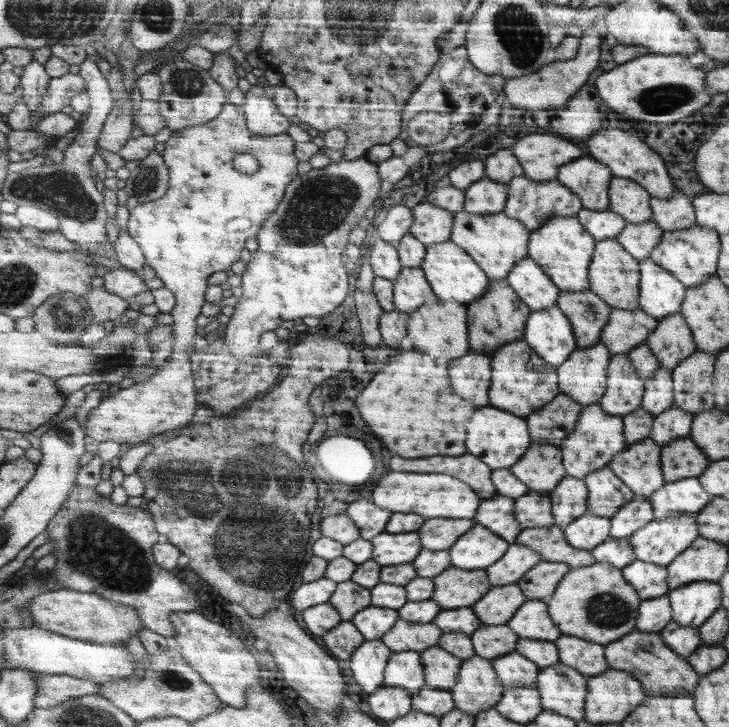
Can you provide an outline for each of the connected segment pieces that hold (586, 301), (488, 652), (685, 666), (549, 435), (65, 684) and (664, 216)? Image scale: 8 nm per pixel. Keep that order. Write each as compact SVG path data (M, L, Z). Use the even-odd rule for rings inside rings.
M586 288L582 292L566 292L559 295L558 308L570 320L575 344L580 349L594 347L601 341L602 328L606 326L613 310L611 305L600 300L596 293Z
M484 626L470 635L475 655L490 660L514 652L518 638L508 626Z
M634 630L622 639L605 645L604 656L607 658L610 668L636 676L635 680L643 685L647 697L674 697L682 693L688 694L699 684L699 673L692 668L684 656L666 645L658 632Z
M559 392L552 403L525 418L532 442L561 444L575 430L583 406Z
M40 673L37 685L39 690L35 701L39 708L55 708L82 696L101 696L101 684L72 675Z
M682 190L665 200L651 197L651 208L655 224L663 232L685 230L696 225L692 204Z

